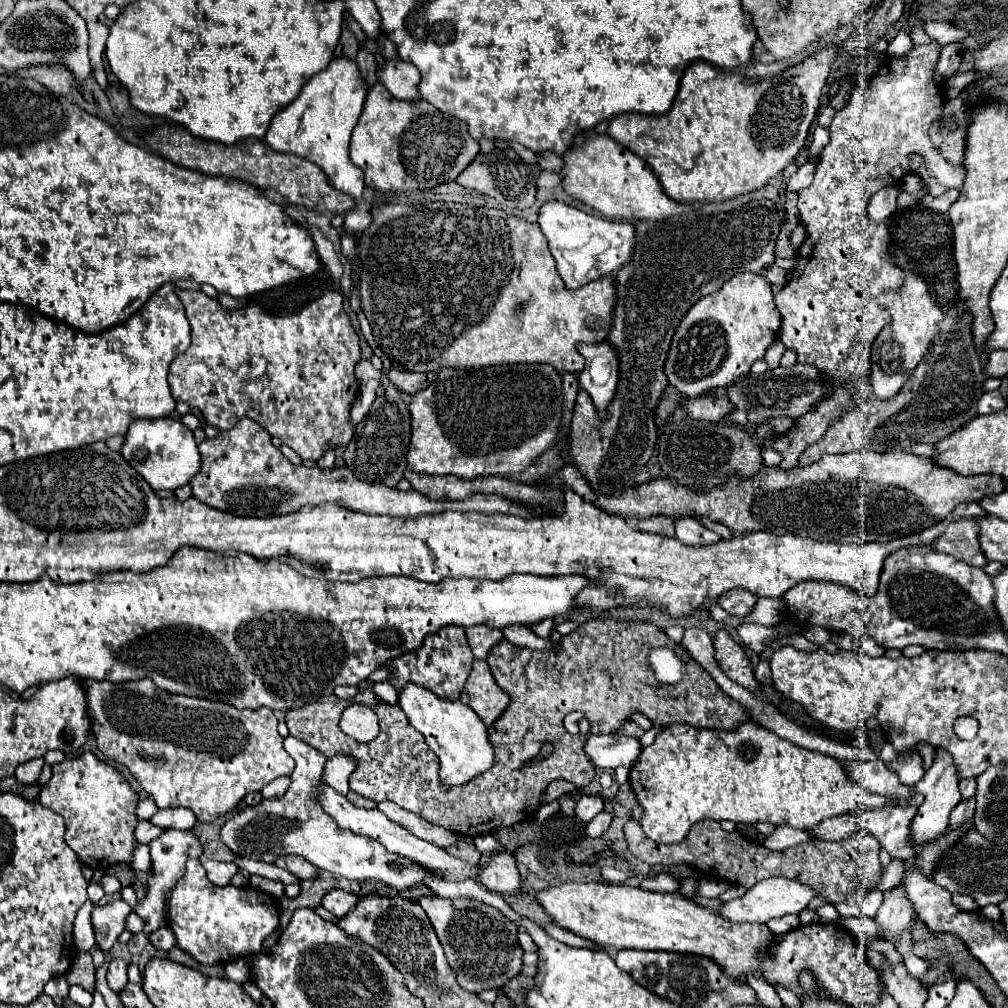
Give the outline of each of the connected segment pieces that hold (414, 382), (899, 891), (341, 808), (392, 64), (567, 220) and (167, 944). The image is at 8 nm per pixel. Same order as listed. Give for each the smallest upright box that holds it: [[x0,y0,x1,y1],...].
[[388,368,436,394],[876,886,914,938],[316,784,478,882],[378,60,420,100],[538,200,634,288],[150,924,176,950]]

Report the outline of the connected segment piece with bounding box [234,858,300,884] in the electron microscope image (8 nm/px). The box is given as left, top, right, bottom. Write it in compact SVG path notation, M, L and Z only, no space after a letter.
M236 858L234 864L238 868L248 870L250 874L258 874L258 876L282 882L282 884L300 884L300 878L294 878L294 874L290 874L290 872L286 872L286 870L274 866L274 864L266 864L266 862L252 860L252 858Z

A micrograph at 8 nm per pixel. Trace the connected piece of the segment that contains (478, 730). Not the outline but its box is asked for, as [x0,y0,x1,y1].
[398,684,494,786]

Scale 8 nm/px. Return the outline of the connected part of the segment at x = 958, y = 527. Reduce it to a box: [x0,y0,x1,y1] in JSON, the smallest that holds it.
[934,520,988,568]

